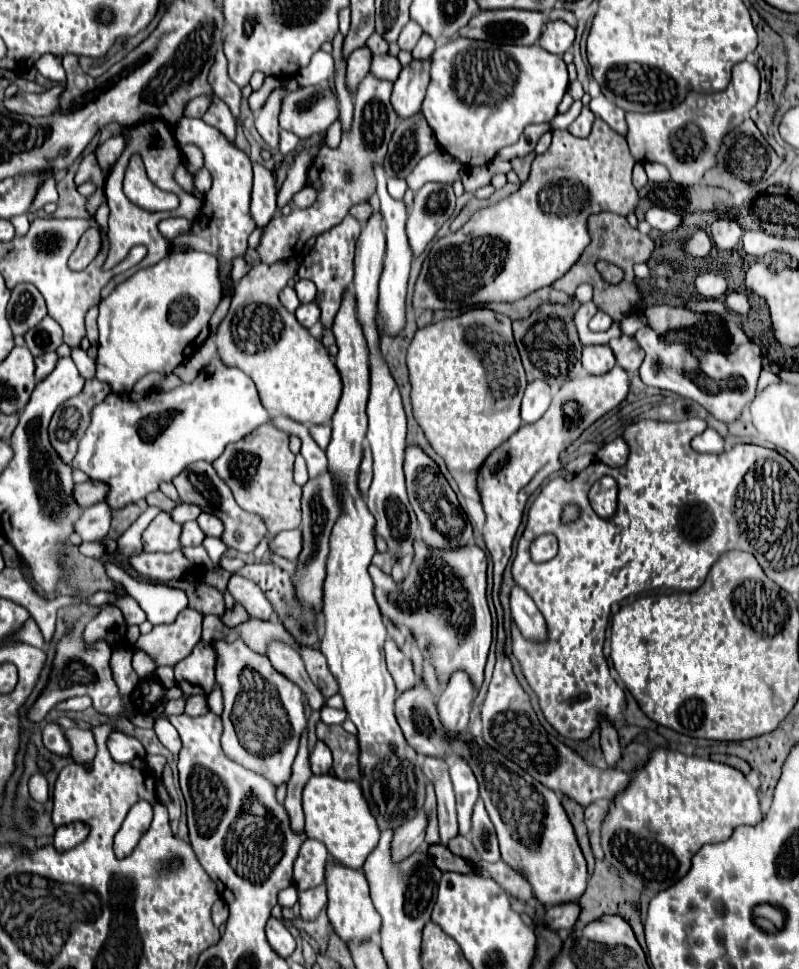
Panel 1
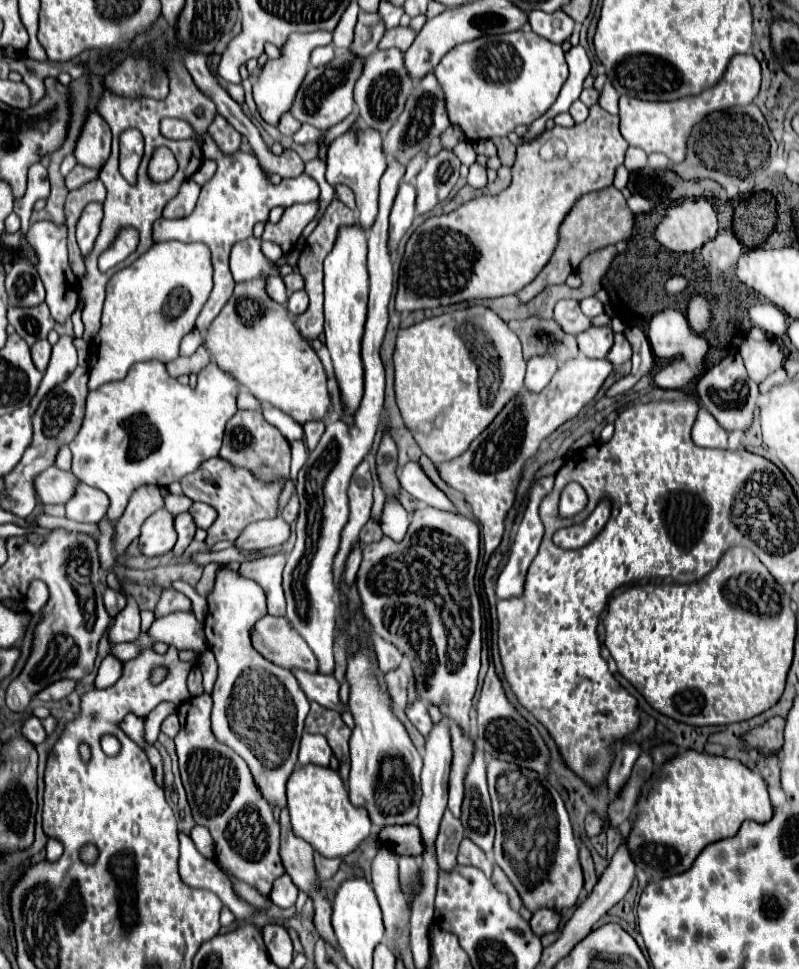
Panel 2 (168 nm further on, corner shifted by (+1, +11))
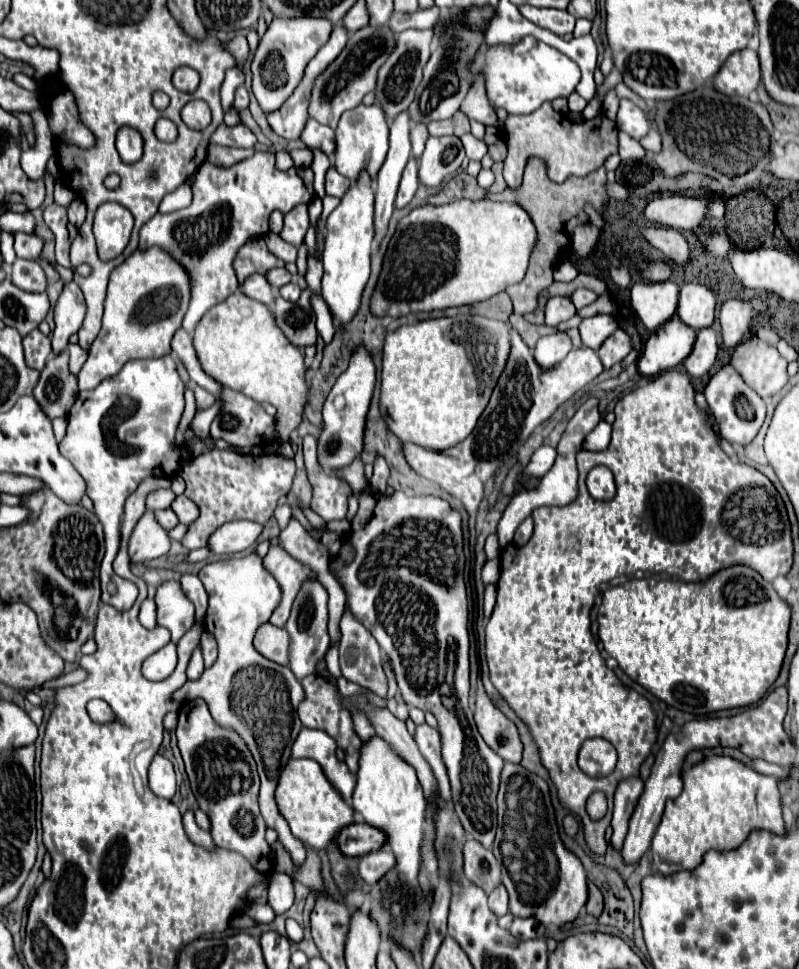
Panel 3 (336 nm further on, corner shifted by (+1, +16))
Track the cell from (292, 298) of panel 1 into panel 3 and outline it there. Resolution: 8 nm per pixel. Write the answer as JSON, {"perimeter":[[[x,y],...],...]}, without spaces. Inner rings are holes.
{"perimeter":[[[252,274],[248,276],[242,284],[240,284],[240,292],[244,292],[248,298],[258,300],[266,306],[274,304],[274,292],[272,286],[268,284],[268,280],[262,274]]]}

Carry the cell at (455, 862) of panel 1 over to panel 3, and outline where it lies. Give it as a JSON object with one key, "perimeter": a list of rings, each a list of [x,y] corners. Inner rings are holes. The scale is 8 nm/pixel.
{"perimeter":[[[354,822],[352,826],[340,830],[340,834],[336,836],[336,844],[344,856],[360,858],[372,850],[378,850],[384,844],[384,834],[370,824]]]}

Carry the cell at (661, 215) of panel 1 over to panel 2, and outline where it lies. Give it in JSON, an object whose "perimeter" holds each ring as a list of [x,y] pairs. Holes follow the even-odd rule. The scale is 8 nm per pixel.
{"perimeter":[[[632,195],[632,197],[628,199],[628,205],[630,205],[630,209],[632,209],[634,213],[650,213],[652,207],[654,207],[646,197],[640,197],[640,195]]]}

